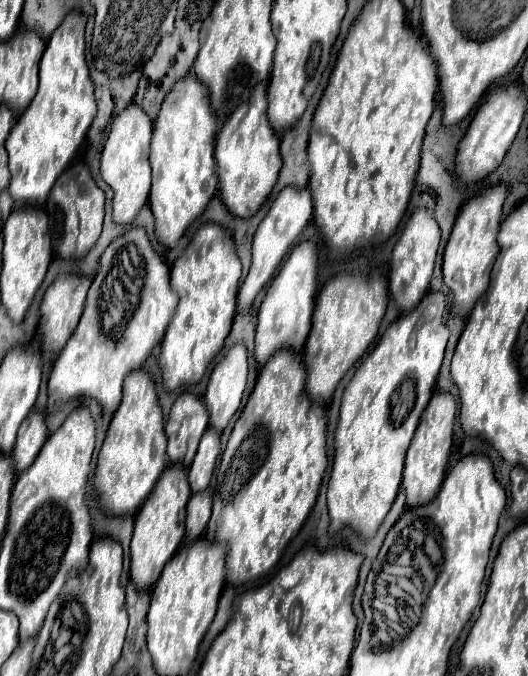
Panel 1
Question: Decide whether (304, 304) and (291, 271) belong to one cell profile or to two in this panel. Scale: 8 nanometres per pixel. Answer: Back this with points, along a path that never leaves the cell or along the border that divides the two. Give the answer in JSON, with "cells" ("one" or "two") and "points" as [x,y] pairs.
{"cells":"one","points":[[297,288]]}

